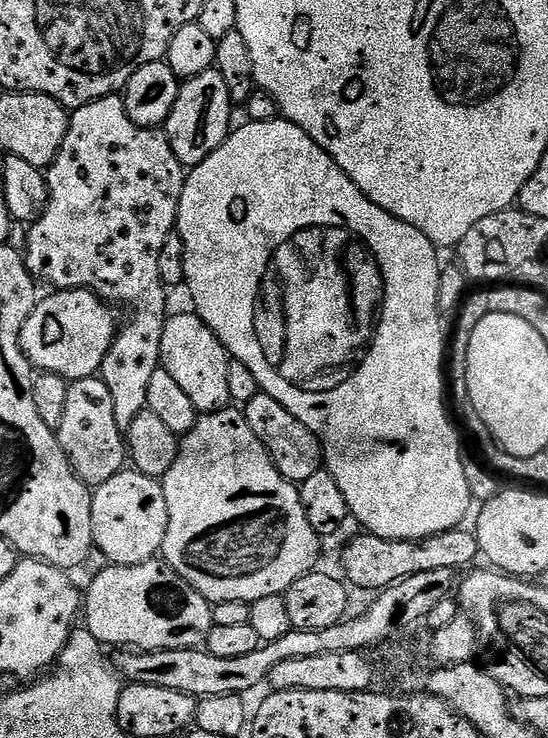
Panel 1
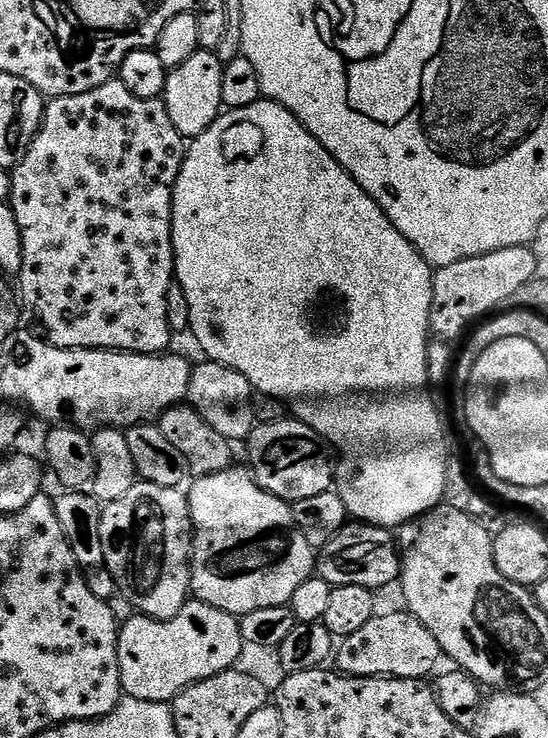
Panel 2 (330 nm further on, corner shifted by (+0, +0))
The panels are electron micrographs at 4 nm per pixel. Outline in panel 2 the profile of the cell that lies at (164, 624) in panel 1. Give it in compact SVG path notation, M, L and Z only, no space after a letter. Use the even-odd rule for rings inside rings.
M192 598L182 610L169 620L152 620L149 616L135 614L126 623L119 625L118 662L120 663L120 687L125 697L133 696L146 702L168 704L191 684L216 676L237 667L246 645L240 633L240 622L228 612L218 610L206 602Z

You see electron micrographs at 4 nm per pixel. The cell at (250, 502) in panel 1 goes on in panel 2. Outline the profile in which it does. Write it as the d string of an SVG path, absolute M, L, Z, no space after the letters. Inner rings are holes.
M233 466L222 470L218 474L210 474L209 476L201 476L195 481L192 492L187 493L188 497L188 513L192 519L192 558L190 567L192 570L192 583L190 592L195 599L206 602L210 606L214 606L218 610L228 612L237 618L250 614L254 610L262 610L263 608L283 608L291 605L294 598L294 590L298 590L298 586L302 586L302 582L306 582L314 574L314 569L318 564L318 556L314 549L310 546L310 542L306 542L306 538L302 538L302 530L298 530L298 526L294 522L294 514L292 513L292 504L289 501L278 498L274 494L270 494L266 489L257 482L256 477L252 475L247 467L239 468Z

